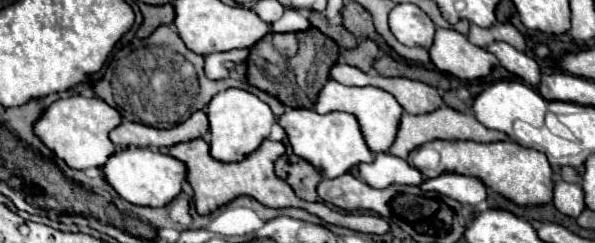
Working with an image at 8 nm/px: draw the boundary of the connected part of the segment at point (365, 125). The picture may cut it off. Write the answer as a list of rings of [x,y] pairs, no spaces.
[[[333,78],[323,86],[323,90],[321,90],[319,98],[317,98],[315,110],[317,112],[333,112],[333,110],[351,112],[359,120],[365,142],[367,142],[369,150],[373,150],[373,152],[387,152],[389,150],[389,146],[395,140],[399,120],[401,120],[401,114],[403,114],[403,108],[399,106],[399,102],[389,92],[379,90],[375,86],[363,86],[363,88],[345,86],[345,84],[339,84]]]

